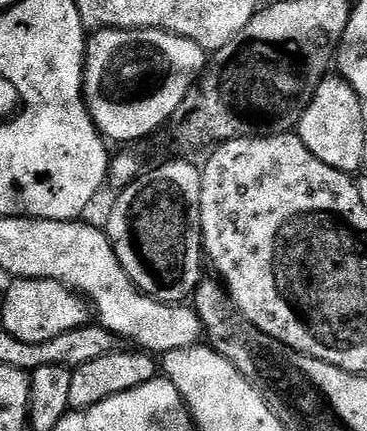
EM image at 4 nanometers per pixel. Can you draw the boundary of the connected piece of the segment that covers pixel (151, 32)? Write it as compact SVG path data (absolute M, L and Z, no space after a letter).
M100 29L92 32L83 68L83 95L87 98L87 110L108 142L139 141L174 118L177 107L181 107L185 95L204 72L208 61L208 50L193 43L193 39L167 33L164 29Z

